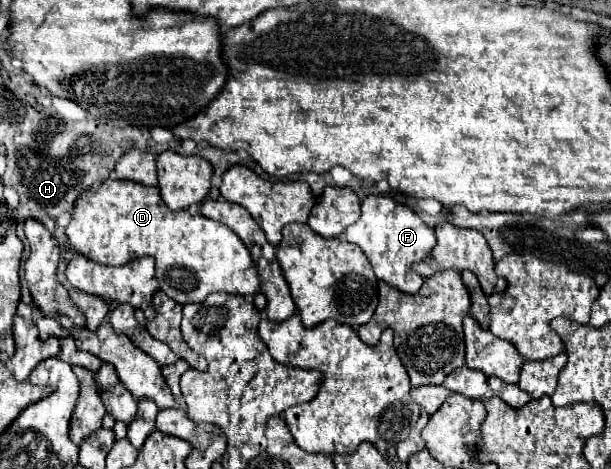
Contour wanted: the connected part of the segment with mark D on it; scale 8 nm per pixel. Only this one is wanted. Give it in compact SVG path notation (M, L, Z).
M106 180L96 190L88 190L80 194L74 202L72 220L66 228L66 236L76 252L106 266L122 266L132 258L152 256L156 260L156 278L160 290L178 304L204 302L204 298L212 292L228 292L240 296L254 296L256 292L260 292L260 282L258 282L260 278L240 238L236 238L236 234L232 234L228 226L220 226L218 222L204 218L200 212L168 210L156 186L144 186L130 180Z

